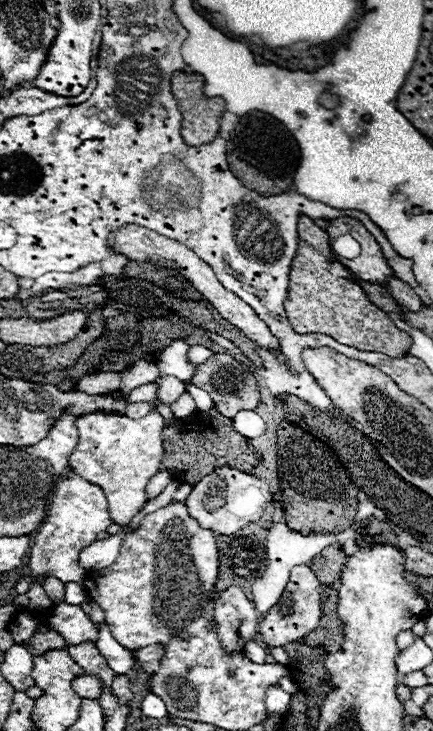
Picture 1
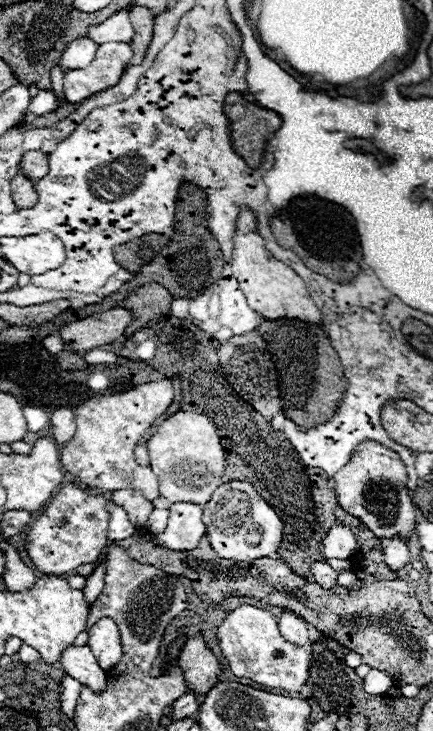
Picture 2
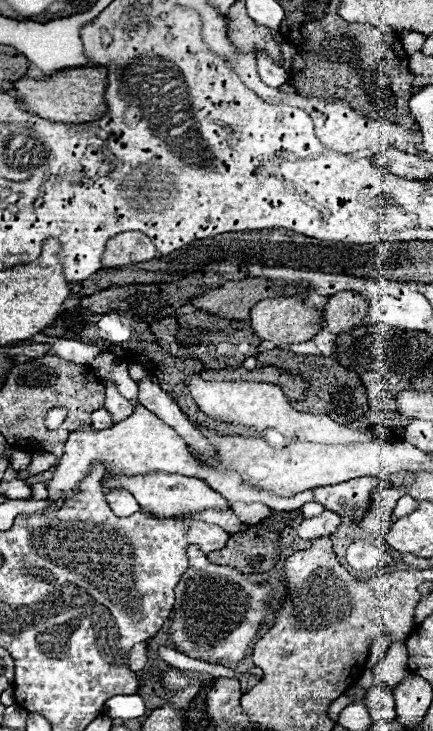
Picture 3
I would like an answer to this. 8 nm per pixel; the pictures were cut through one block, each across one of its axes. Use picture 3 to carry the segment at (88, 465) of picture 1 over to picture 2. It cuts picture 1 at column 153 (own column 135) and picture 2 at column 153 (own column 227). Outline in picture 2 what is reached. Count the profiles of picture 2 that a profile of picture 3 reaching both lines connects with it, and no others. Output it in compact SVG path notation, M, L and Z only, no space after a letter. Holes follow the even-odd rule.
M162 378L156 382L134 386L128 392L112 396L94 396L88 402L82 402L74 408L76 434L64 448L60 448L60 460L64 470L82 478L86 486L98 488L100 492L134 488L142 490L148 500L158 498L158 478L150 468L140 468L134 458L134 448L144 436L144 432L154 424L158 414L166 412L166 408L172 404L172 398L172 380Z

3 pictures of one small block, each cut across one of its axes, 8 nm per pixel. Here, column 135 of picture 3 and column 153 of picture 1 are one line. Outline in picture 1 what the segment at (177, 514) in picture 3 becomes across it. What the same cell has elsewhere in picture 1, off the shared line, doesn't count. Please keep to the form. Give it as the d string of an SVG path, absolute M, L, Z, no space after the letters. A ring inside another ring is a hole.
M162 470L162 472L158 472L158 474L154 474L152 478L150 478L150 482L148 482L148 486L146 486L146 496L148 498L154 498L154 496L158 496L168 484L172 482L172 478L170 478L170 474L166 472L166 470Z

